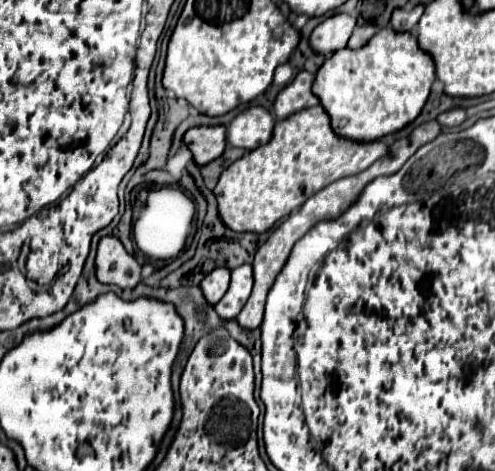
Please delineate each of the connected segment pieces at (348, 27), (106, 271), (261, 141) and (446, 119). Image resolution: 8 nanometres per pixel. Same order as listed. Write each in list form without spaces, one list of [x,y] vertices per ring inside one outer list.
[[[337,13],[319,23],[311,33],[311,47],[317,53],[331,55],[337,49],[347,47],[347,41],[357,25],[357,19],[347,13]]]
[[[107,235],[99,241],[95,265],[101,283],[119,285],[121,289],[133,289],[139,283],[141,265],[123,249],[123,243],[115,235]]]
[[[249,107],[239,113],[227,127],[227,141],[233,147],[243,147],[247,151],[269,143],[273,135],[275,119],[265,107]]]
[[[453,107],[453,109],[445,111],[445,113],[441,113],[441,115],[437,117],[437,121],[439,121],[441,125],[445,125],[445,127],[461,125],[461,123],[465,121],[465,109],[463,109],[463,107]]]

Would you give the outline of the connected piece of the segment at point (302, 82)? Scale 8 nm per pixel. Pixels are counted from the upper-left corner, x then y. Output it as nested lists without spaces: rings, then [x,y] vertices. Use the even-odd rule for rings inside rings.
[[[299,71],[297,77],[279,91],[275,99],[275,119],[285,119],[301,109],[319,105],[319,99],[313,95],[311,85],[313,85],[313,73]]]

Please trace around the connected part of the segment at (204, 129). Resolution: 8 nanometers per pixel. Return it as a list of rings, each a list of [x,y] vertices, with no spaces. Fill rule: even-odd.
[[[225,125],[191,127],[185,133],[183,141],[191,149],[197,165],[211,163],[213,159],[217,159],[225,151]]]

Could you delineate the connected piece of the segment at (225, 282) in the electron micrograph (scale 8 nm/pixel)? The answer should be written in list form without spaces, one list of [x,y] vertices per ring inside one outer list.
[[[217,267],[215,271],[211,271],[203,281],[201,281],[201,289],[205,299],[209,299],[209,303],[219,303],[221,297],[227,293],[229,289],[229,281],[231,281],[231,269],[227,267]]]

